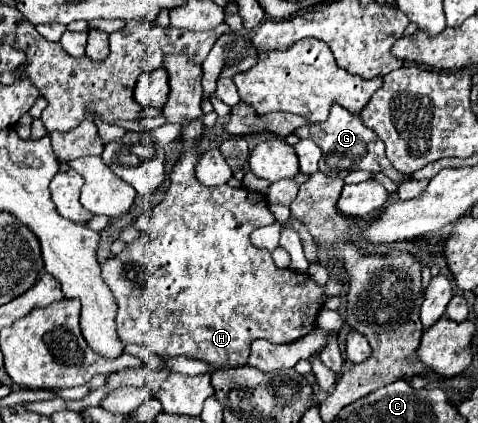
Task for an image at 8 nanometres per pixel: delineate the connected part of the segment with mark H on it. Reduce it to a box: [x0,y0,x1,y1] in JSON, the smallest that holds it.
[102,56,342,372]

